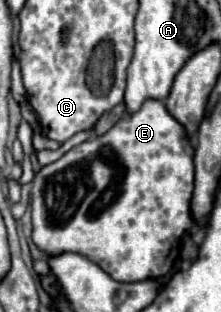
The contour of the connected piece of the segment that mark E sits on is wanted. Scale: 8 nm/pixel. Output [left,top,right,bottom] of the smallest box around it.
[32,100,198,282]

